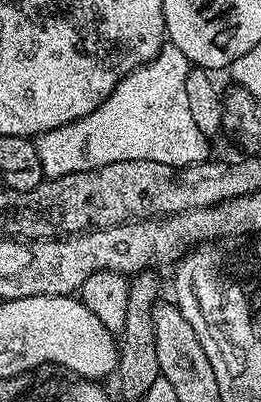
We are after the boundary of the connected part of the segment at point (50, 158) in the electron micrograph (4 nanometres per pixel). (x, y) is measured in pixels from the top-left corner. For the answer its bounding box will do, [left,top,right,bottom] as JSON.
[33,42,208,179]

